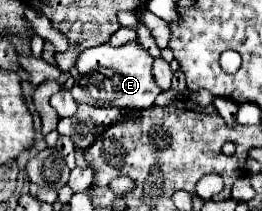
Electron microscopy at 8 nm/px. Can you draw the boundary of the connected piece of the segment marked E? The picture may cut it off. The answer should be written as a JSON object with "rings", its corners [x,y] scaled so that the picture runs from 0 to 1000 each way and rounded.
{"rings":[[[485,199],[454,227],[424,209],[385,209],[363,227],[332,227],[294,265],[294,332],[302,370],[271,427],[294,493],[347,493],[347,502],[515,502],[515,512],[569,512],[615,427],[584,389],[576,360],[576,275],[531,199]]]}

